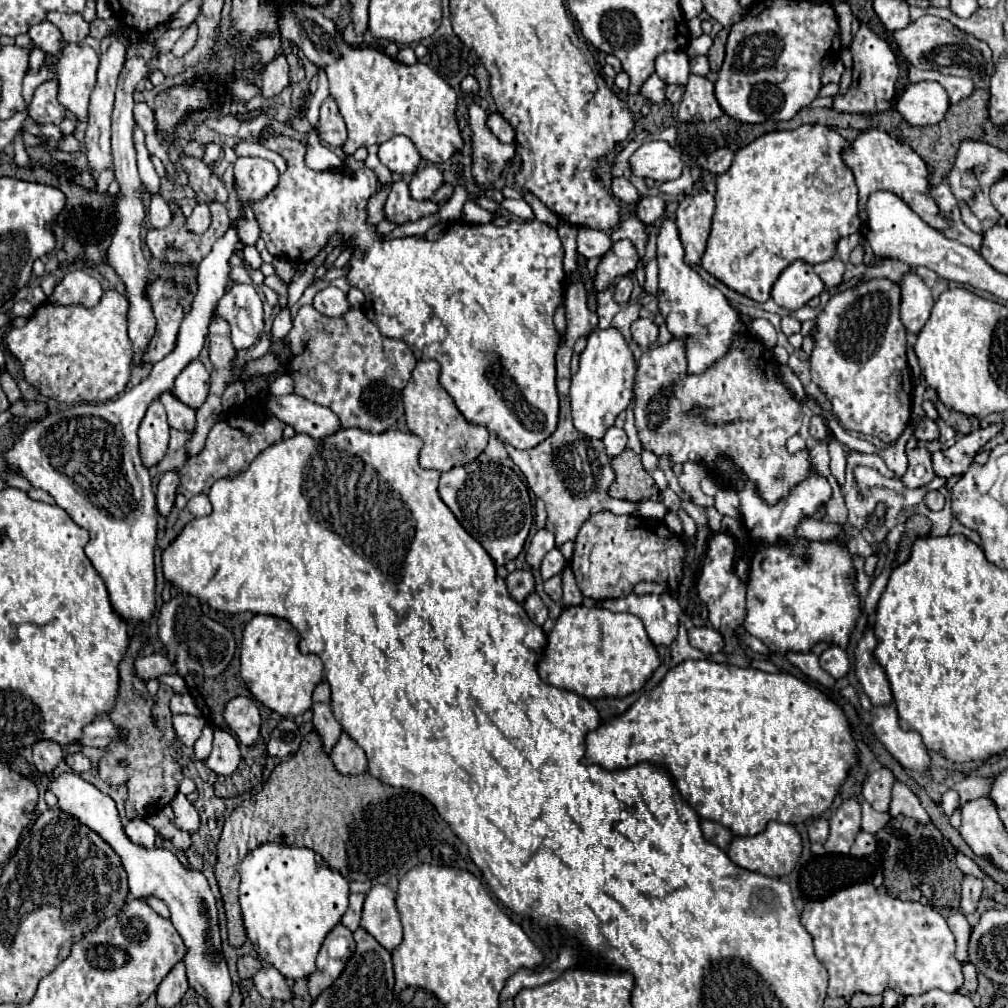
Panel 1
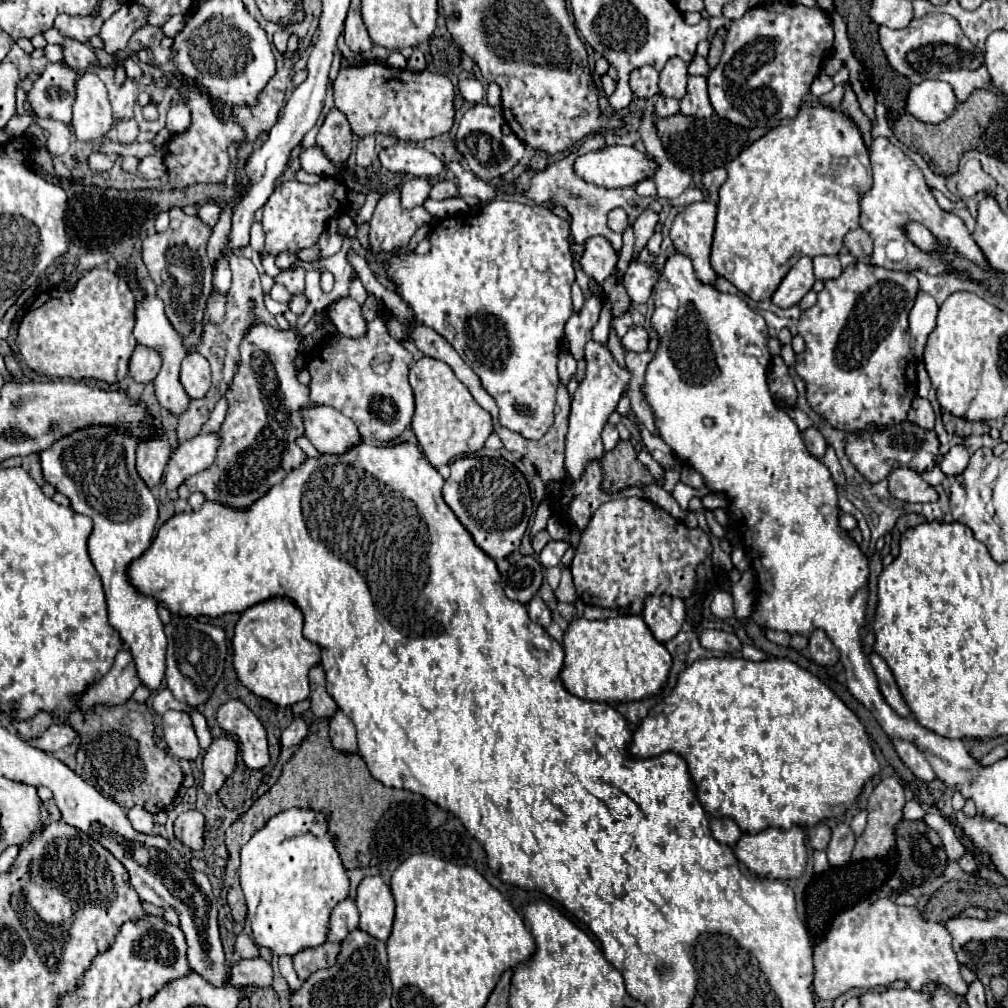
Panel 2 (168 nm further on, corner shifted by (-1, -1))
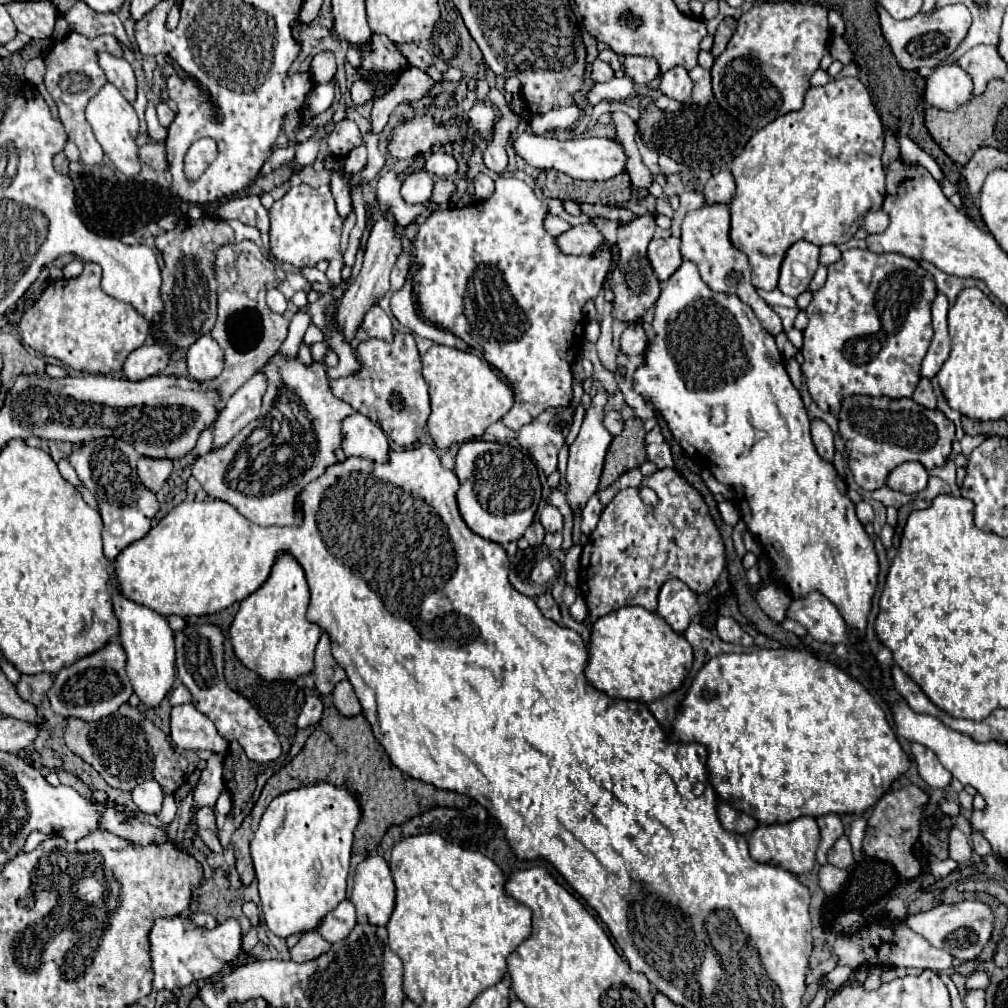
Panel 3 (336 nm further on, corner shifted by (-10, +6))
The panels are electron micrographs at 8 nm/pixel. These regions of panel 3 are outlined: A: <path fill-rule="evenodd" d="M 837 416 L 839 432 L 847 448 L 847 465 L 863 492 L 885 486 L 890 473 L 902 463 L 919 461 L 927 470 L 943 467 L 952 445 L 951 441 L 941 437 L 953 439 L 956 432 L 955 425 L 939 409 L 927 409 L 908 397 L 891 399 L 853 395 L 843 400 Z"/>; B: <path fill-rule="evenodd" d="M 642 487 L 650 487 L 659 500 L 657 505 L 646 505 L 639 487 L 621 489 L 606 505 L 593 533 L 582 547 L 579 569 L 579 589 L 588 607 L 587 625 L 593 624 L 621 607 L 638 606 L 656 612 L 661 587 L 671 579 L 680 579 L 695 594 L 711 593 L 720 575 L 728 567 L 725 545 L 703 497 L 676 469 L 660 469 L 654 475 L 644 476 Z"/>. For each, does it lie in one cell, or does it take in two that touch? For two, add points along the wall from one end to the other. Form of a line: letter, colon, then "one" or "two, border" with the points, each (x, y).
A: one
B: one

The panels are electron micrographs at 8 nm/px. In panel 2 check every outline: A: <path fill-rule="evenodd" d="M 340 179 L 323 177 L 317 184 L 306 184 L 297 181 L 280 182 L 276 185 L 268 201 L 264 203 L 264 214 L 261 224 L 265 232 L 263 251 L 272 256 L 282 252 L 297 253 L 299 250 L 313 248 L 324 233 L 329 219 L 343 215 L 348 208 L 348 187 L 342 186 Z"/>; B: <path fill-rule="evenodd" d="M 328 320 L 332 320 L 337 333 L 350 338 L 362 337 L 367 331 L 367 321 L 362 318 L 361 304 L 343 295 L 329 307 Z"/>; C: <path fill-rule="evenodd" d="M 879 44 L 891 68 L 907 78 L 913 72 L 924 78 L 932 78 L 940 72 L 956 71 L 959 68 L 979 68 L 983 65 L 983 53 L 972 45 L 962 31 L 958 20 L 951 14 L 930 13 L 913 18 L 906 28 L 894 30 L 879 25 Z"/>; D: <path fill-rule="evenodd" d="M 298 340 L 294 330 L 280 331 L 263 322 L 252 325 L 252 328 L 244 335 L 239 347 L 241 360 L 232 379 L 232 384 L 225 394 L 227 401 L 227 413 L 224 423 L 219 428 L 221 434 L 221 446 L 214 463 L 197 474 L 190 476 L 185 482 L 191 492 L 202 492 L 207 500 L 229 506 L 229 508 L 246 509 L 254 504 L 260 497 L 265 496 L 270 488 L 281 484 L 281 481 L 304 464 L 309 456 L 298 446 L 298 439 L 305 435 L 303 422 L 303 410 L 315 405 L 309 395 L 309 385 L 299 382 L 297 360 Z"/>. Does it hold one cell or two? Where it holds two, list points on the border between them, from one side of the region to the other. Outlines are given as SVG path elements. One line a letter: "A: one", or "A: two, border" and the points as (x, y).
A: one
B: one
C: one
D: one

